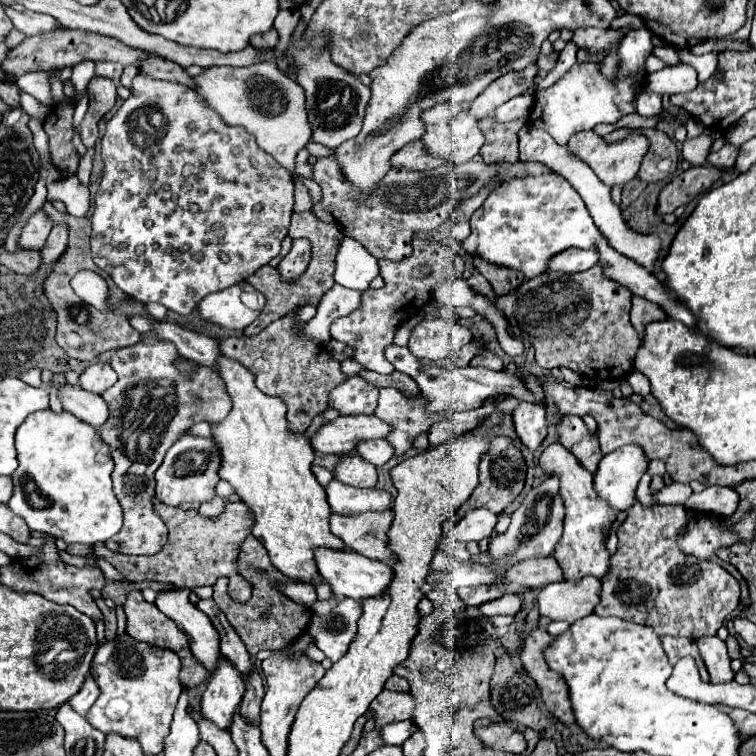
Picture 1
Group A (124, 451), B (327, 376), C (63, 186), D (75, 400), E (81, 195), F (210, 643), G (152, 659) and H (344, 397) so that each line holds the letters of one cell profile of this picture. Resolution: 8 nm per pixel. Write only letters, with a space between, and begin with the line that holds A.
A
B
C E
D
F
G
H

